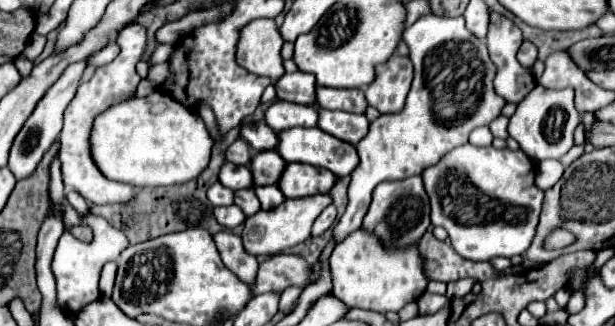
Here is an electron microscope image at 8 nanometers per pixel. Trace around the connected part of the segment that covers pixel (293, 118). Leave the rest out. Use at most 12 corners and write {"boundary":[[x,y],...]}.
{"boundary":[[273,101],[265,123],[277,133],[317,127],[309,105]]}

